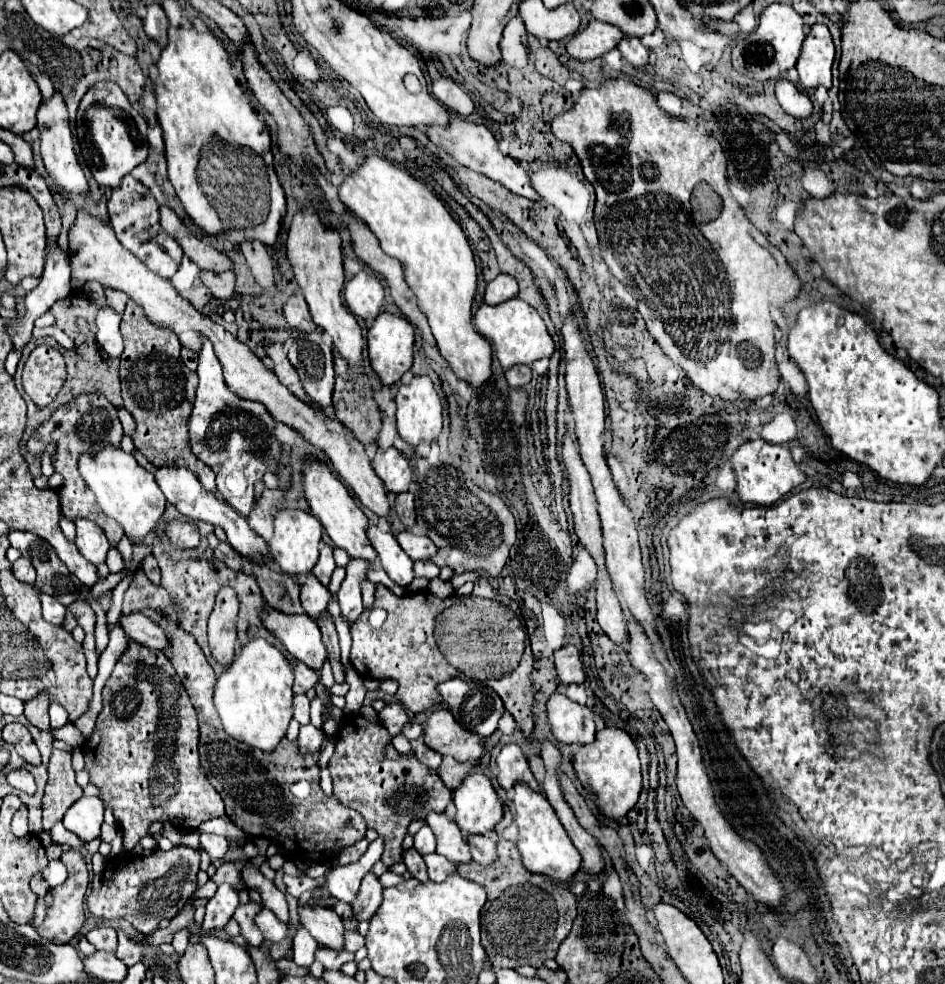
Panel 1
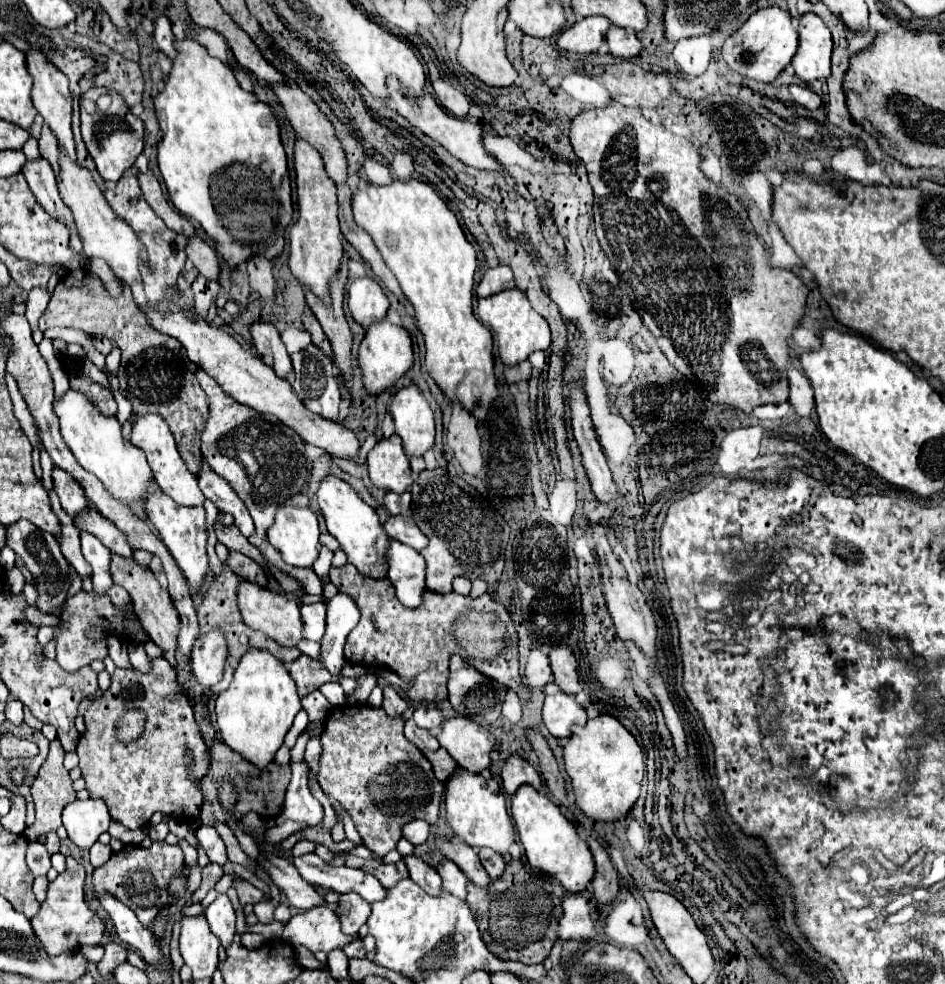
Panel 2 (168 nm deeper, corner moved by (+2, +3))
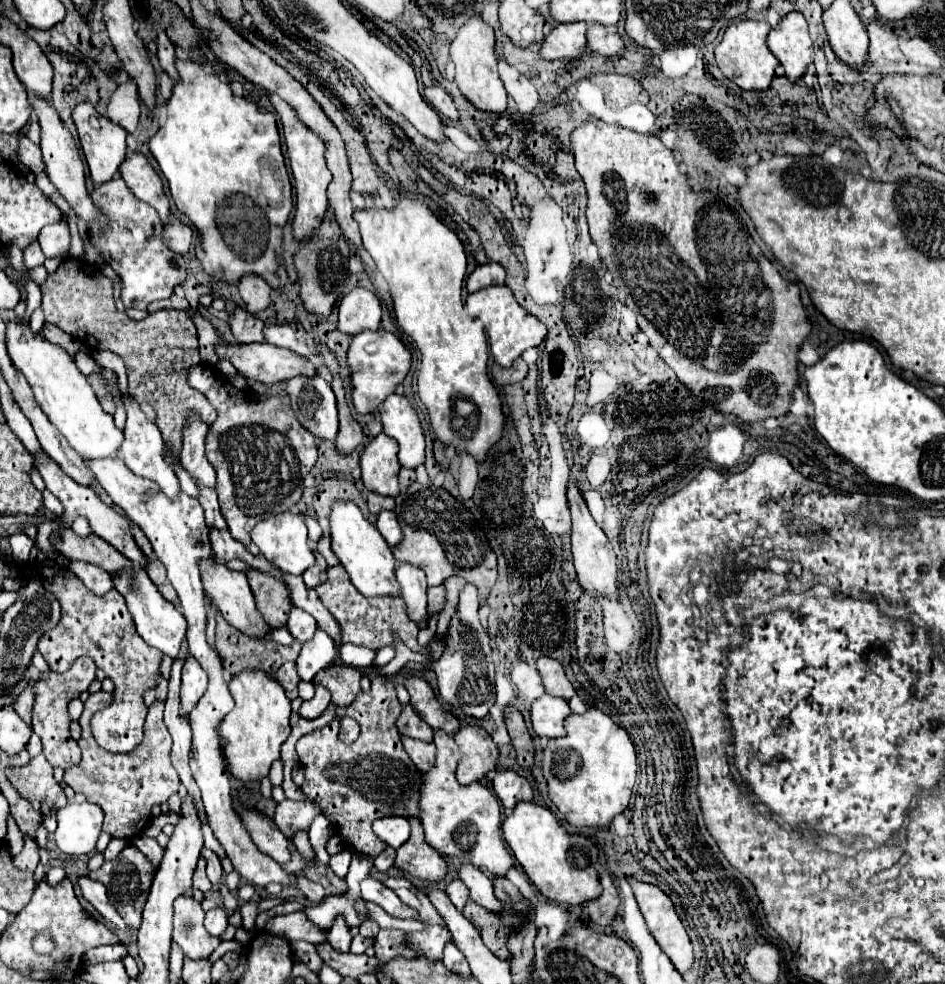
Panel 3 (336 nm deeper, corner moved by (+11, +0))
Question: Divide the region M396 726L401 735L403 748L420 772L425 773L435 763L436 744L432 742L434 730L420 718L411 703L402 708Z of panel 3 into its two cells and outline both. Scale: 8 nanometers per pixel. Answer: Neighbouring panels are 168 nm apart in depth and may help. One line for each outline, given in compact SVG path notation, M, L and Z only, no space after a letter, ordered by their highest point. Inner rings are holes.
M411 703L402 708L399 718L397 718L396 726L402 735L424 740L424 742L433 740L434 730L420 718L419 713L415 713Z
M401 735L401 741L407 755L420 772L427 772L435 763L436 744L434 742L424 742L424 740L417 740L405 735Z

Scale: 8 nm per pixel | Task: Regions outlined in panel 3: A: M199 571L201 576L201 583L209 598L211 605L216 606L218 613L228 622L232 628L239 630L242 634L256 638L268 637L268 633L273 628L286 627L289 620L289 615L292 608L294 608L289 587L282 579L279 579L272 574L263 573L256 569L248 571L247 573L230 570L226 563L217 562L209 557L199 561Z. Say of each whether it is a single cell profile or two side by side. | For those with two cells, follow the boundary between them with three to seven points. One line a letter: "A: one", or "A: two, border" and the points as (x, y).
A: two, border (246, 573), (255, 607), (264, 621), (272, 628)

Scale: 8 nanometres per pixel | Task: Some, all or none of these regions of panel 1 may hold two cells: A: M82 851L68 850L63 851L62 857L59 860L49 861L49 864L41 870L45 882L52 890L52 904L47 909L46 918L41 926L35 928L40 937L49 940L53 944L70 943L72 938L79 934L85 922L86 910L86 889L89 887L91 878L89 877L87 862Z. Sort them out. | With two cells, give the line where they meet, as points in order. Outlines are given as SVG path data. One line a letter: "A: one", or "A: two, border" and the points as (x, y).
A: two, border (59, 860), (66, 868), (66, 876), (62, 883), (55, 885), (51, 889)

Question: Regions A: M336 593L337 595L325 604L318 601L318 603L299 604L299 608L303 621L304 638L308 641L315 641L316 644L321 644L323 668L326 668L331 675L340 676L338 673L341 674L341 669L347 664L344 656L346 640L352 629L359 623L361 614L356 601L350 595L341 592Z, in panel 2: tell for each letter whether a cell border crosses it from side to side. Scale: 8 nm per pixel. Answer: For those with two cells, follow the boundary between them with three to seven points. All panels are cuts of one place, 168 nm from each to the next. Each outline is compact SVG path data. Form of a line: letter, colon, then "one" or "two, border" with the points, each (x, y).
A: two, border (325, 603), (324, 633), (321, 643)

